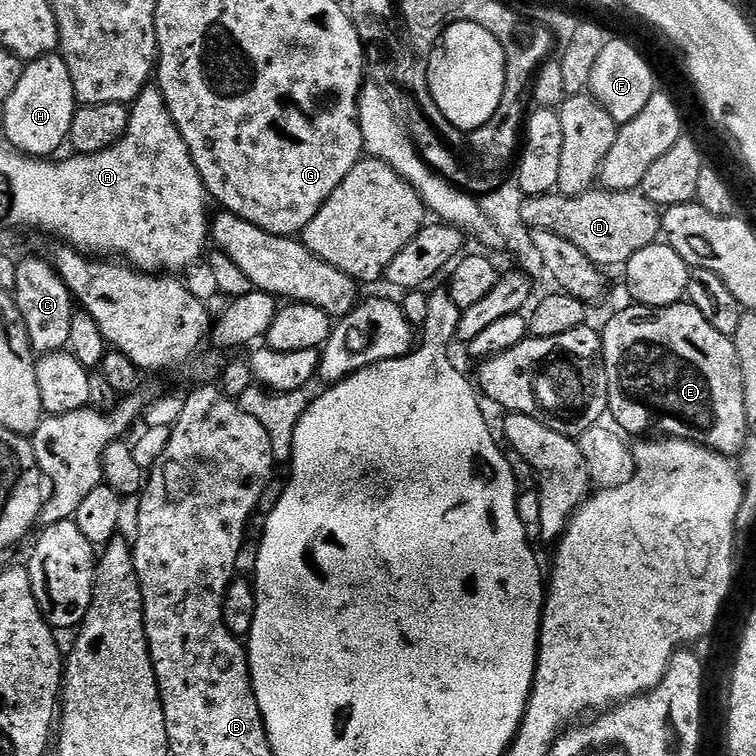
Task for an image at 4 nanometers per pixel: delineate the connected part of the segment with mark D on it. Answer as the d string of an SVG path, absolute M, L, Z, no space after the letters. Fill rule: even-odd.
M589 190L577 196L563 194L530 196L519 201L520 220L525 228L552 231L578 246L579 250L604 270L611 264L627 265L638 250L657 243L662 236L662 212L639 191L609 192Z

